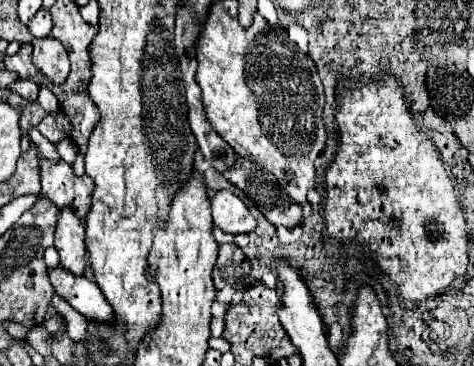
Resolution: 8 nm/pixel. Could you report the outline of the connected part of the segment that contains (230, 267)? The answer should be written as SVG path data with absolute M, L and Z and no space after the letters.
M234 242L220 244L212 280L216 288L216 300L222 304L230 304L238 294L244 292L244 288L248 288L250 262Z

